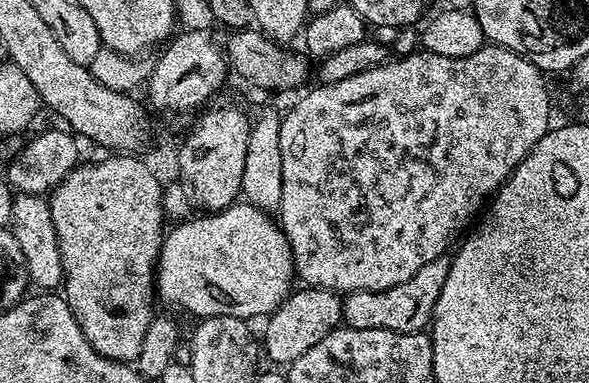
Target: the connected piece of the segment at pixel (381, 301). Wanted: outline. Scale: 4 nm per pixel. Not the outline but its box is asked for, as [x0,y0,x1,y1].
[341,257,449,334]

